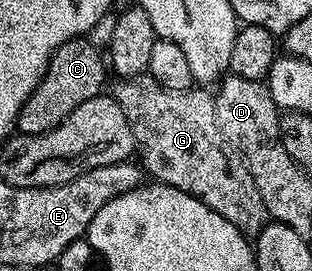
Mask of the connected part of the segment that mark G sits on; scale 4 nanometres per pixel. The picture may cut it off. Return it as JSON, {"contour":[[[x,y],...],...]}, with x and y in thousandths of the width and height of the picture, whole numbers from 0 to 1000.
{"contour":[[[471,266],[375,306],[365,358],[391,413],[404,413],[417,487],[429,487],[446,609],[471,638],[478,627],[497,668],[647,738],[785,867],[830,863],[865,815],[859,771],[779,579],[734,539],[699,472],[683,351],[654,325],[519,325]]]}

